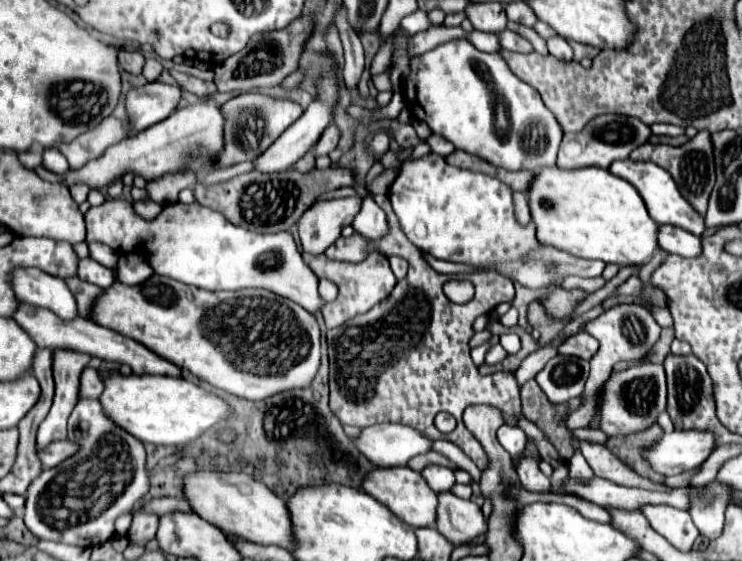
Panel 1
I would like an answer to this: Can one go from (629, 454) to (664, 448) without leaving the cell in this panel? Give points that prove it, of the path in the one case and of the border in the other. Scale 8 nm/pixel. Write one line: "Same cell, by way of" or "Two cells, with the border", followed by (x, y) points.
Two cells, with the border (664, 433), (657, 443), (641, 452), (642, 456), (657, 473), (666, 476)

